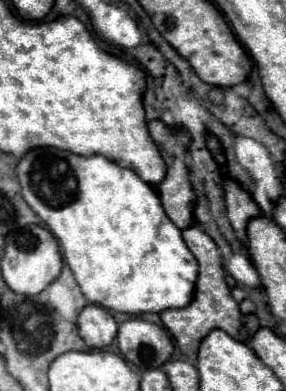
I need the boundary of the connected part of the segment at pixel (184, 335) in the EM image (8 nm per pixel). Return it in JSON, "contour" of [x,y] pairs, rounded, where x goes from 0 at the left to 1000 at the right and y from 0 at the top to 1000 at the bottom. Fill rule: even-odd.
{"contour":[[[657,581],[636,591],[643,596],[643,616],[657,627],[657,637],[671,642],[671,652],[692,662],[699,673],[699,698],[692,698],[692,719],[685,719],[685,754],[678,770],[643,785],[643,790],[587,790],[566,795],[566,826],[580,831],[580,841],[594,847],[594,857],[615,867],[629,898],[671,923],[685,928],[685,908],[692,908],[692,887],[706,877],[706,867],[748,847],[748,841],[776,841],[790,847],[811,867],[825,872],[874,872],[888,862],[888,852],[909,841],[909,826],[895,816],[895,806],[853,806],[839,801],[832,775],[818,770],[818,760],[804,754],[804,739],[783,719],[783,683],[776,683],[776,657],[762,647],[755,621],[692,581]]]}

